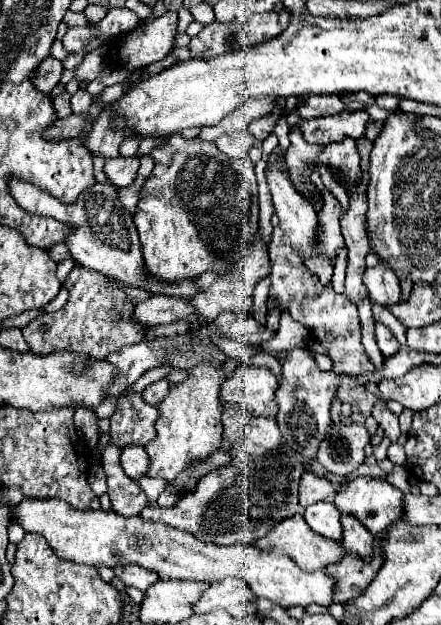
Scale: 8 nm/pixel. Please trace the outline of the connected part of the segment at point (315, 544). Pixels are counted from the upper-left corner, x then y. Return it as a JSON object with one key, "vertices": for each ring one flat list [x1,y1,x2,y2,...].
{"vertices":[[301,515,281,521,273,533,257,540,254,546,263,551,281,551,289,555,303,571,317,571,329,563,339,563,345,555,341,543,313,533]]}

